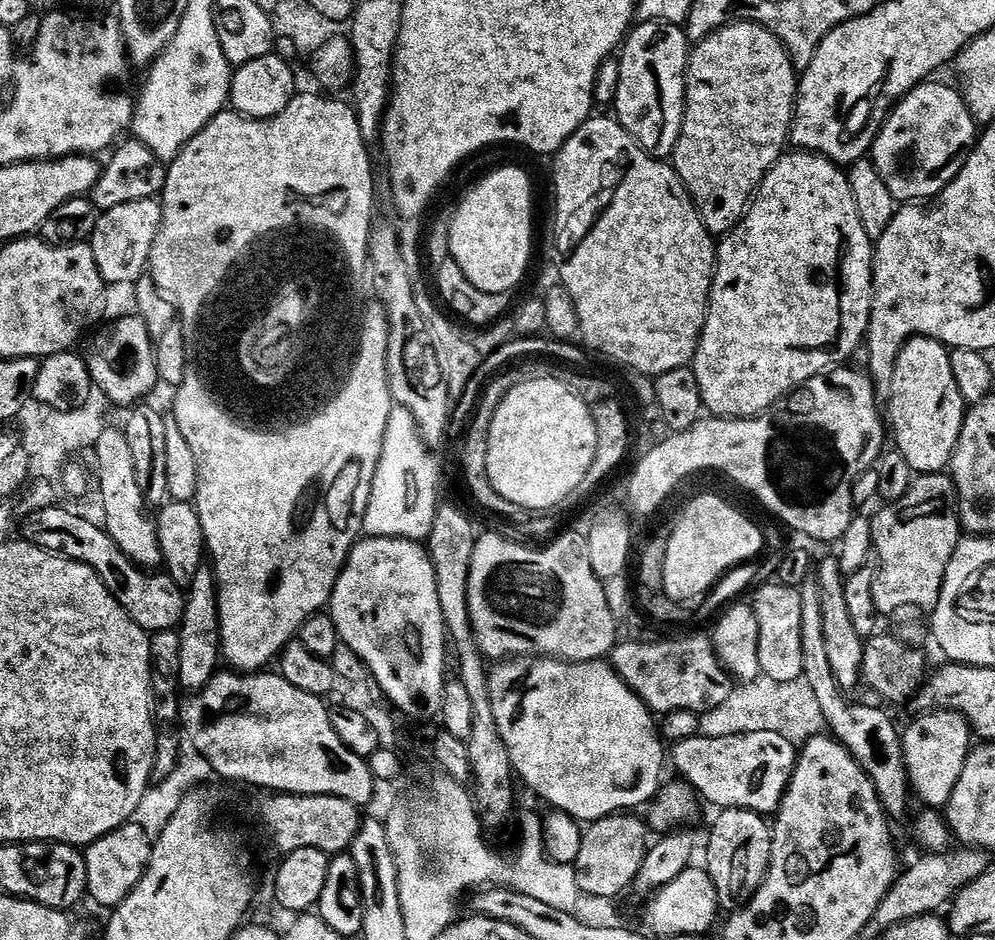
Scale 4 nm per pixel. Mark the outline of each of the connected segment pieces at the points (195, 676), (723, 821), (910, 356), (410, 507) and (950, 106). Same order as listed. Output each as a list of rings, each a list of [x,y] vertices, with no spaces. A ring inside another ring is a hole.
[[[205,566],[198,570],[192,587],[187,589],[184,617],[178,629],[180,635],[180,684],[195,694],[206,687],[222,664],[220,647],[220,594],[213,569]]]
[[[729,808],[721,811],[708,836],[706,871],[716,883],[716,891],[732,900],[747,902],[762,886],[768,866],[772,863],[772,829],[769,821],[750,810]]]
[[[914,336],[898,354],[894,374],[892,375],[892,420],[890,416],[890,432],[896,435],[895,451],[906,458],[906,462],[916,474],[940,474],[951,465],[952,455],[958,446],[958,438],[962,434],[966,405],[962,398],[962,390],[958,390],[958,382],[954,379],[952,352],[945,345],[928,336]]]
[[[394,406],[386,422],[382,442],[382,459],[374,474],[370,502],[364,515],[364,532],[368,536],[397,536],[399,540],[427,541],[438,511],[436,487],[440,484],[440,468],[433,449],[420,436],[414,414]]]
[[[932,83],[919,84],[906,93],[888,113],[888,121],[872,143],[870,159],[897,202],[927,202],[939,196],[947,183],[936,182],[934,176],[946,166],[952,166],[952,173],[958,175],[976,147],[978,125],[963,95],[948,84]],[[904,150],[912,150],[916,156],[900,156]]]

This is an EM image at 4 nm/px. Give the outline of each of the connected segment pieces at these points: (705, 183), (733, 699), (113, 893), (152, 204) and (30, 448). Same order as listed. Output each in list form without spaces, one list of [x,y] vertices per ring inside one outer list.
[[[751,22],[727,24],[725,28],[719,28],[714,34],[699,41],[691,49],[688,58],[688,85],[684,88],[684,121],[682,122],[680,137],[676,143],[676,150],[672,153],[670,160],[682,178],[686,190],[692,195],[692,200],[696,203],[696,209],[706,226],[706,230],[711,232],[713,237],[723,238],[727,236],[743,220],[756,193],[760,191],[760,184],[766,178],[766,174],[780,161],[780,157],[785,155],[792,135],[792,121],[796,115],[797,87],[798,70],[792,64],[792,58],[784,48],[784,43],[774,34],[770,34],[770,30],[766,30],[761,24]]]
[[[763,674],[754,681],[735,685],[725,702],[700,716],[699,733],[706,737],[730,737],[742,733],[776,733],[801,745],[826,728],[822,706],[804,677],[794,682],[777,682]]]
[[[129,822],[87,845],[84,852],[88,879],[87,895],[93,896],[105,910],[119,906],[134,890],[134,886],[138,886],[142,874],[146,874],[153,843],[154,840],[147,836],[142,827]]]
[[[159,199],[126,202],[101,215],[90,241],[94,262],[105,285],[128,282],[135,284],[148,268],[150,250],[160,225],[164,222],[164,210]]]
[[[93,387],[86,404],[78,410],[60,411],[50,406],[41,404],[33,398],[22,406],[17,416],[18,424],[21,424],[20,437],[23,449],[26,453],[27,472],[31,479],[42,480],[48,484],[61,485],[64,479],[63,468],[69,461],[68,454],[80,449],[93,449],[98,439],[108,427],[106,416],[110,410],[110,403],[102,390]]]

